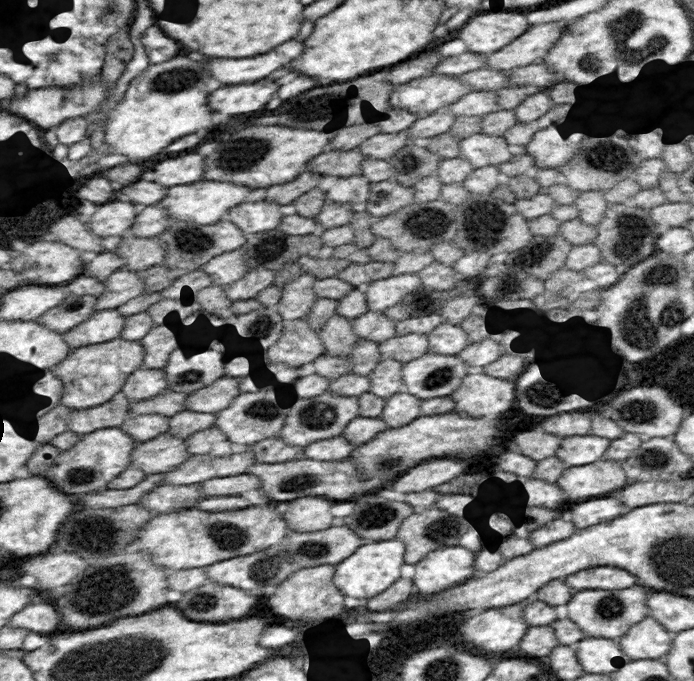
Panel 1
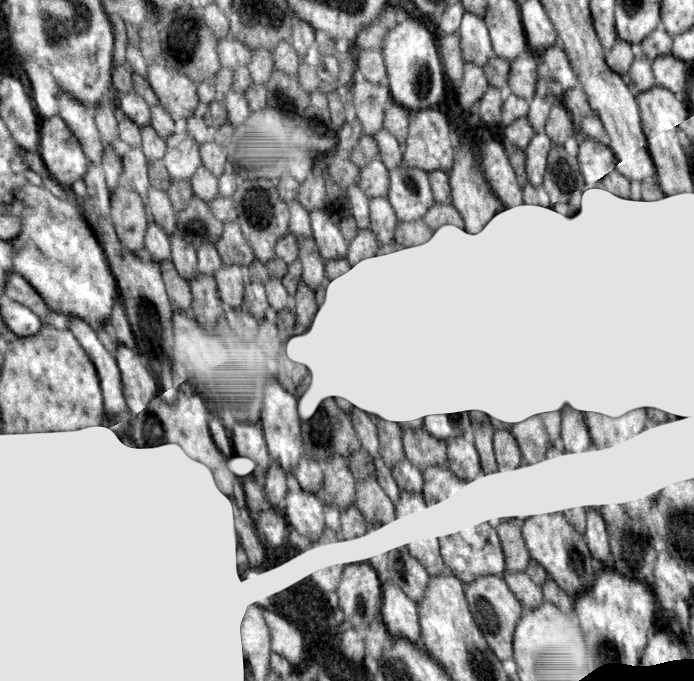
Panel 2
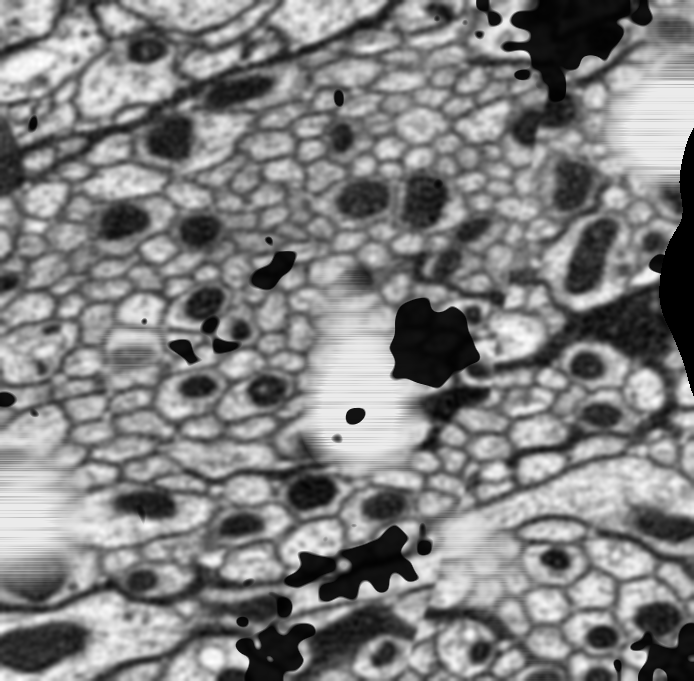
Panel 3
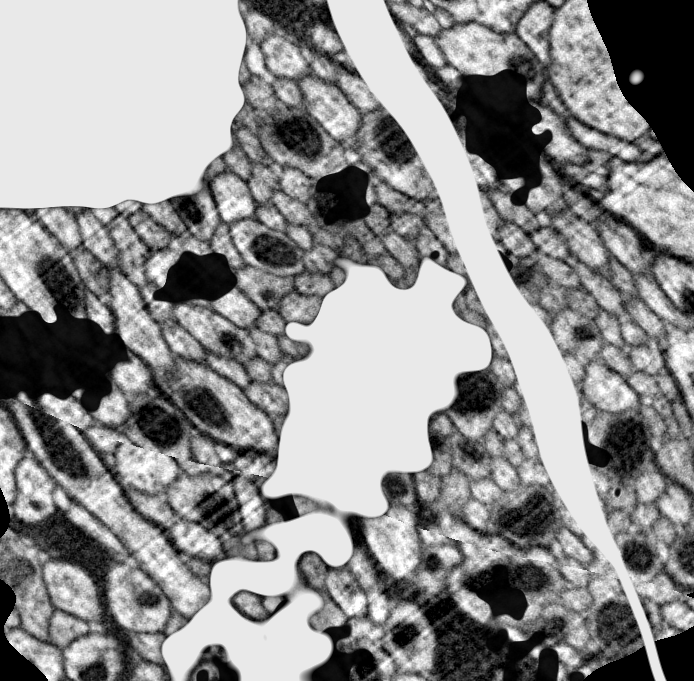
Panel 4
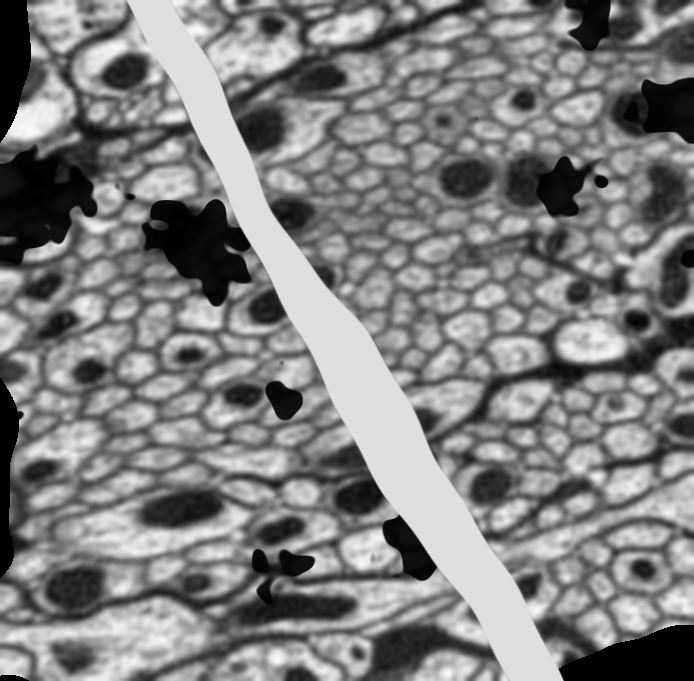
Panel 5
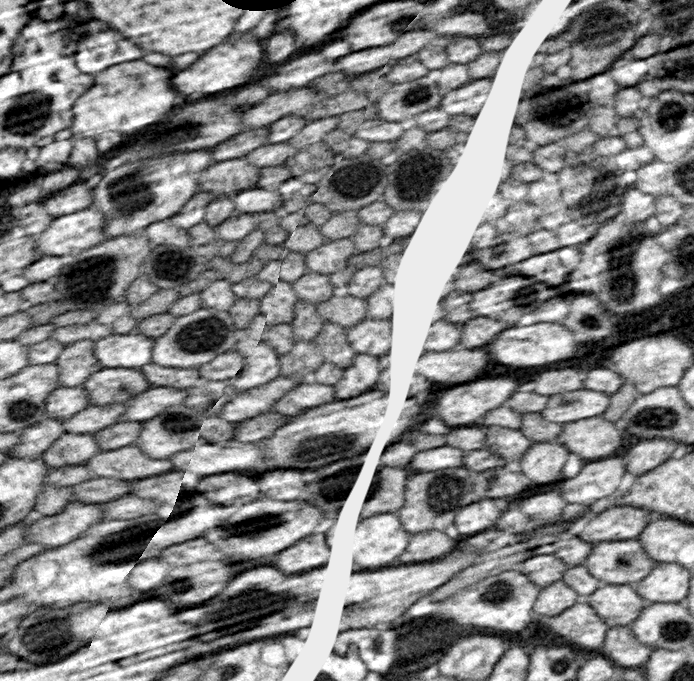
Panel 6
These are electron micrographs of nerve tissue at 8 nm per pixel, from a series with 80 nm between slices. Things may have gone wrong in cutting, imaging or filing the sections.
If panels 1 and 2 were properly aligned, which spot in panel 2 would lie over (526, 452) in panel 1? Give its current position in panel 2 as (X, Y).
(479, 88)

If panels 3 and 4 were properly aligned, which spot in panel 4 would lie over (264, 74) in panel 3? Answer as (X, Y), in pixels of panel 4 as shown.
(552, 181)

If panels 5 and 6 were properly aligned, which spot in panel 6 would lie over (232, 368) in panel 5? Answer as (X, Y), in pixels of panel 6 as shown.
(173, 396)

